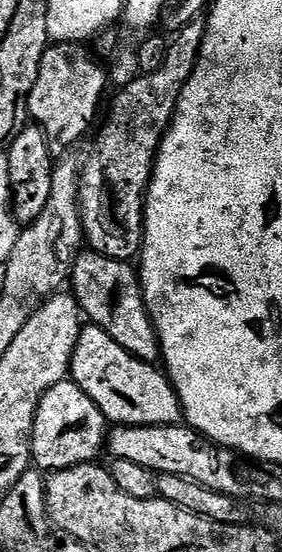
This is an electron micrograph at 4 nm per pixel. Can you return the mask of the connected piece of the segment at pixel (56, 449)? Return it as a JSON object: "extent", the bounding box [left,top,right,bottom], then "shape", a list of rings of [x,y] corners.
{"extent":[32,381,110,473],"shape":[[[65,381],[54,385],[38,407],[32,430],[32,462],[45,473],[76,467],[79,463],[96,463],[105,450],[110,424],[104,414],[86,397],[77,383]]]}

